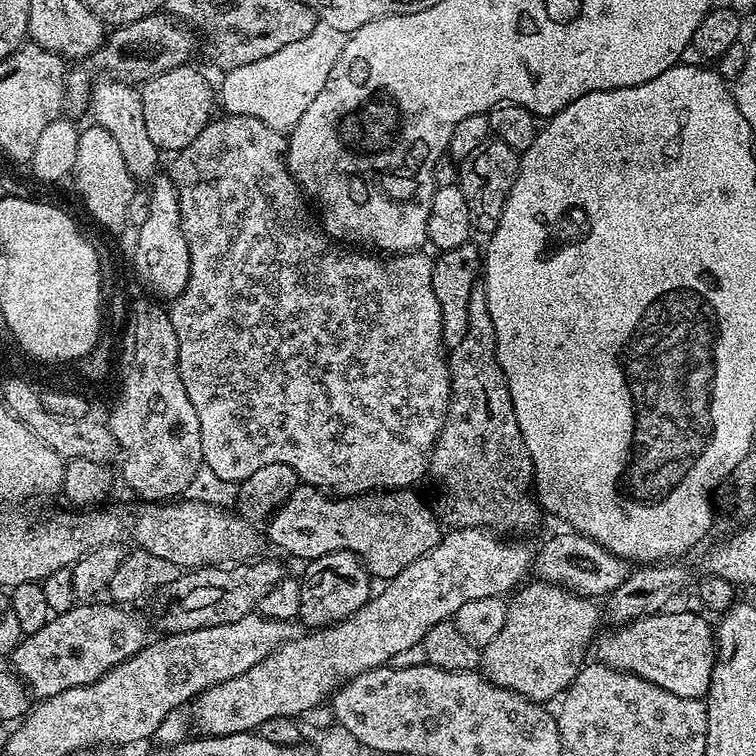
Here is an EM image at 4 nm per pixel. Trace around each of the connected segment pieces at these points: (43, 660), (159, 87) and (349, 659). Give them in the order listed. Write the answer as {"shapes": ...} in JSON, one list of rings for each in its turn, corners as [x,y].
{"shapes":[[[[82,602],[66,612],[57,613],[48,620],[46,626],[37,634],[24,636],[10,655],[10,661],[21,678],[37,695],[37,699],[53,697],[63,690],[74,689],[76,686],[89,685],[97,681],[114,666],[120,665],[126,658],[132,657],[138,650],[149,643],[148,624],[145,618],[128,608],[107,602]]],[[[193,66],[166,70],[166,74],[158,74],[144,81],[140,88],[142,98],[142,114],[146,118],[146,131],[154,146],[161,153],[175,154],[181,152],[214,118],[212,107],[217,107],[218,96],[211,84],[198,69]]],[[[454,528],[445,531],[440,541],[422,558],[410,562],[406,570],[402,570],[393,580],[387,581],[384,588],[375,593],[354,614],[337,624],[327,628],[309,631],[297,640],[275,648],[262,662],[250,666],[246,674],[238,674],[238,678],[230,678],[216,686],[210,686],[191,701],[190,720],[197,733],[204,736],[229,736],[239,732],[251,732],[259,729],[260,724],[278,718],[290,716],[299,718],[311,708],[325,703],[340,685],[353,677],[375,668],[385,667],[395,661],[402,650],[410,650],[410,646],[423,644],[424,636],[430,626],[438,626],[438,622],[455,617],[456,611],[465,602],[474,602],[474,598],[507,597],[513,590],[521,587],[534,564],[533,549],[519,544],[516,538],[501,538],[487,528]]]]}

